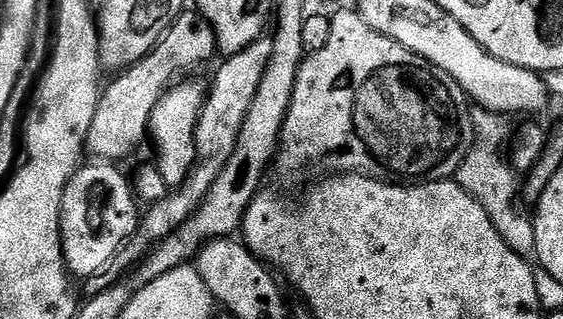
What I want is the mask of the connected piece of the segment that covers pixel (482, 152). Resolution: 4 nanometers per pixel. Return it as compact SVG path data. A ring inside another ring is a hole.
M482 108L472 109L473 141L462 164L459 165L457 181L461 188L465 188L465 192L469 192L469 196L473 196L473 200L477 200L477 204L481 204L481 208L485 208L489 220L493 220L497 232L505 240L505 244L509 244L509 248L513 248L513 252L517 252L517 256L521 256L521 260L535 264L539 261L535 227L532 219L528 215L526 218L519 211L521 182L508 155L506 153L503 155L503 149L506 146L506 150L508 149L513 138L513 128L511 132L511 126L507 122L510 121L496 111Z

